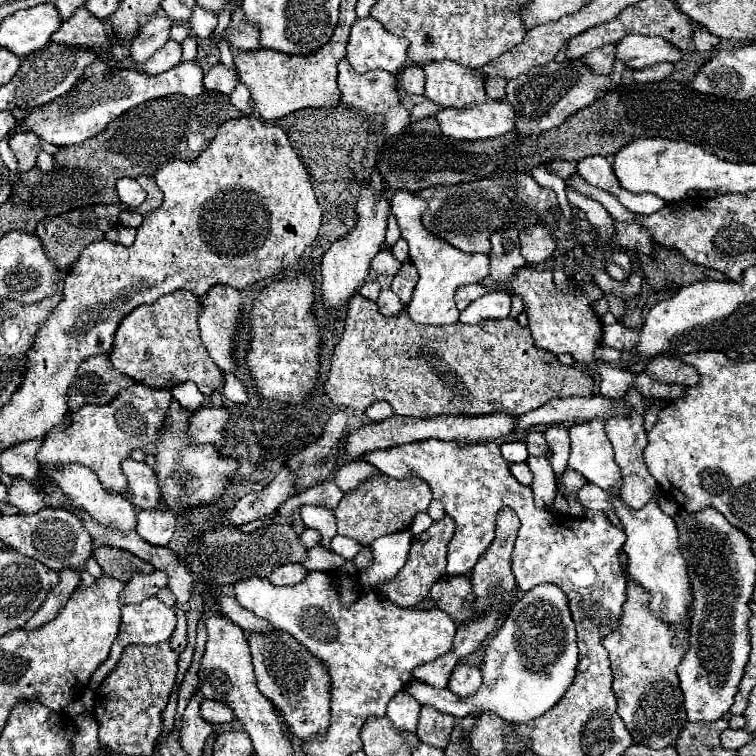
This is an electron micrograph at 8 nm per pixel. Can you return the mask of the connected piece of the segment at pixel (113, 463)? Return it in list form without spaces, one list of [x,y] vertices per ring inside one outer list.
[[[133,384],[119,392],[107,406],[83,406],[77,412],[69,412],[63,424],[57,424],[37,452],[37,462],[41,464],[69,464],[79,462],[91,466],[109,492],[125,494],[127,478],[121,472],[121,460],[131,454],[131,450],[151,446],[159,440],[159,430],[163,428],[167,408],[171,402],[171,392],[167,388],[149,388],[143,384]]]

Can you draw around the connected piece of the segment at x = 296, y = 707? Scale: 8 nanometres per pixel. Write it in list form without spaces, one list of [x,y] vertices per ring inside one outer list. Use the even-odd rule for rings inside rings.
[[[249,632],[247,644],[253,656],[257,688],[283,714],[283,720],[289,730],[297,738],[307,738],[325,732],[329,728],[331,702],[331,678],[325,664],[317,656],[307,652],[307,648],[303,648],[303,644],[299,644],[289,632]]]

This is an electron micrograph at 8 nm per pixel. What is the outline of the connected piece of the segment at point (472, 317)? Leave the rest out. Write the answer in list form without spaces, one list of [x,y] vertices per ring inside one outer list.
[[[487,294],[471,302],[465,310],[465,324],[479,324],[481,320],[503,320],[509,316],[511,298],[505,294]]]

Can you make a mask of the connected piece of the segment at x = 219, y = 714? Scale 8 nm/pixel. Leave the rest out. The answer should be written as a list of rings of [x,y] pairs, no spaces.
[[[203,700],[201,716],[211,724],[223,724],[223,722],[233,722],[235,720],[233,710],[227,704],[215,702],[215,700]]]

